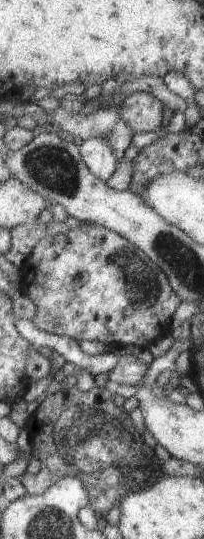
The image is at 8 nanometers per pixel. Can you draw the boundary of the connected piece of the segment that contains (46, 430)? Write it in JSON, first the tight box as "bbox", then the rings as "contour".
{"bbox":[18,385,163,517],"contour":[[[95,385],[91,390],[82,392],[78,387],[67,387],[61,392],[49,395],[40,402],[39,409],[28,421],[32,452],[42,459],[42,469],[34,474],[24,472],[18,479],[36,497],[44,495],[49,487],[68,476],[77,476],[89,488],[88,504],[97,517],[108,517],[111,512],[118,511],[122,499],[131,489],[158,481],[163,474],[163,461],[156,458],[154,449],[144,443],[142,433],[136,431],[130,415],[114,403],[113,386],[103,388]]]}

